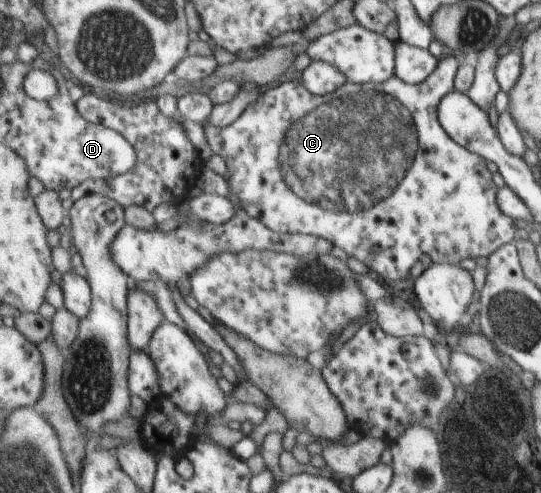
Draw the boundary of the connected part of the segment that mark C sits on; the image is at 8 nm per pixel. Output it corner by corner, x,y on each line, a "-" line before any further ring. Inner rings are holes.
444,53
443,56
440,57
440,61
438,67
422,82
419,84
407,84
401,77
398,77
394,74
390,77
389,80
382,82
381,84
354,84
354,83
346,83
344,87
338,88
334,93
325,95
325,96
317,96
314,95
306,86
303,80
301,79
300,83
298,81
287,81
281,83
277,87
267,89
260,97
255,104
250,105
248,109
231,125
226,126
225,128
216,128
214,125
208,125
211,121
208,119
203,121
202,125
206,127
205,134
207,135
207,139
209,141
210,147
212,147
213,152
215,154
220,155
226,160
227,173
230,177
229,184
231,185
231,193
235,193
238,195
240,199
240,208
244,208
252,217
258,218
265,226
268,226
271,230
274,230
279,234
311,234
312,236
316,236
319,238
327,239
331,241
335,246
342,249
348,256
354,257
359,261
363,262
368,269
370,270
372,275
381,275
386,281
400,281
400,279
404,279
406,277
410,277
410,269
412,269
412,265
422,257
422,255
429,255
434,264
458,264
460,261
464,261
466,257
476,259
476,257
490,257
494,252
497,251
498,248
501,248
503,245
512,243
512,237
514,237
514,225
512,225
512,220
508,217
508,223
506,223
506,215
498,209
497,201
494,201
494,193
496,193
496,187
494,187
494,179
492,179
492,174
490,173
490,169
488,169
488,160
485,157
482,157
479,153
474,152
473,150
469,150
466,146
460,145
457,141
453,140
453,137
450,137
450,134
444,129
444,126
440,123
438,108
441,104
441,101
445,99
446,96
449,95
450,92
455,90
455,79
457,73
460,69
460,61
462,59
466,59
466,55
461,53
460,55
453,55
452,53
-
286,181
290,181
290,185
294,185
294,189
298,189
298,193
302,195
302,197
298,197
298,193
294,193
288,185
286,185

